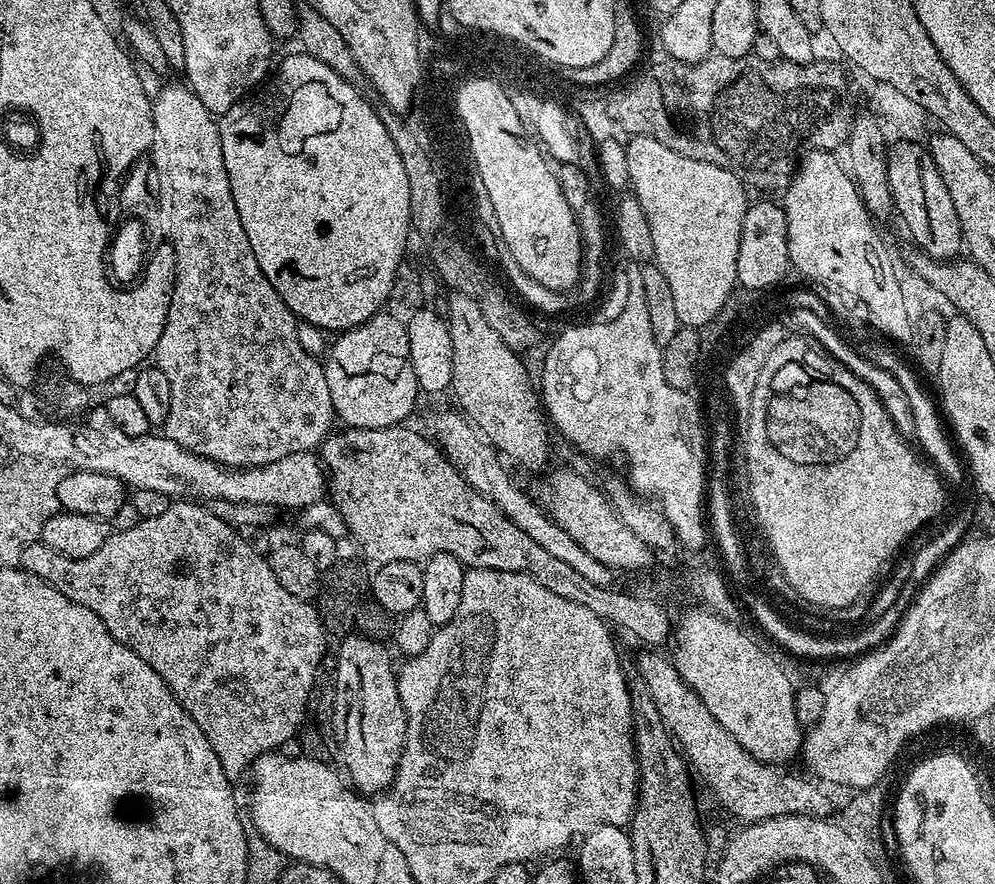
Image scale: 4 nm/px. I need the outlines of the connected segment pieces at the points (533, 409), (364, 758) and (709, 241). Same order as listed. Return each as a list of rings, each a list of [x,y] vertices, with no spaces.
[[[456,292],[448,300],[446,311],[450,342],[454,345],[454,378],[450,389],[451,395],[456,395],[459,411],[463,412],[491,442],[497,452],[503,454],[509,461],[521,464],[530,471],[539,473],[544,463],[548,460],[548,432],[550,421],[545,413],[542,397],[538,391],[537,381],[528,373],[528,368],[523,364],[521,357],[498,334],[494,334],[490,322],[486,322],[486,314],[467,292]]]
[[[349,636],[344,651],[336,652],[336,738],[338,752],[344,756],[344,764],[348,767],[347,779],[351,787],[361,794],[379,794],[392,784],[394,774],[400,765],[406,742],[406,714],[402,706],[402,698],[398,694],[396,678],[397,669],[392,669],[392,660],[388,657],[385,645],[379,640],[367,640],[364,636]]]
[[[633,136],[627,141],[626,162],[628,163],[628,179],[631,187],[646,214],[646,222],[650,222],[650,235],[654,238],[654,254],[656,255],[654,263],[657,268],[662,270],[662,274],[666,274],[666,282],[670,282],[670,290],[674,294],[674,307],[681,325],[685,328],[702,326],[704,320],[708,320],[708,316],[712,316],[712,312],[716,312],[716,308],[720,308],[724,296],[728,296],[728,284],[732,284],[732,268],[735,268],[736,264],[734,257],[736,239],[742,238],[742,218],[750,203],[749,197],[744,197],[744,192],[746,193],[745,185],[741,184],[737,176],[730,174],[730,170],[722,170],[722,166],[714,166],[710,162],[686,158],[682,154],[670,150],[670,146],[662,146],[662,142],[658,142],[649,136]]]

